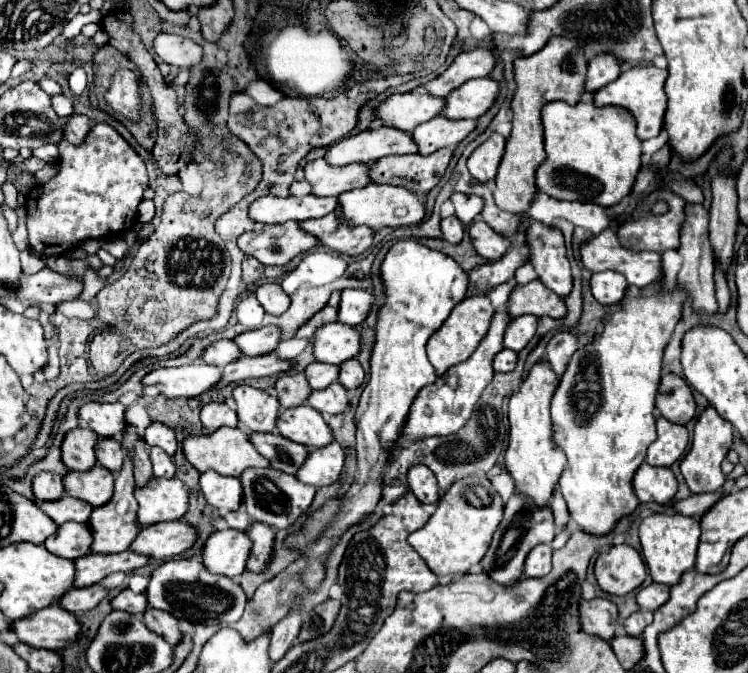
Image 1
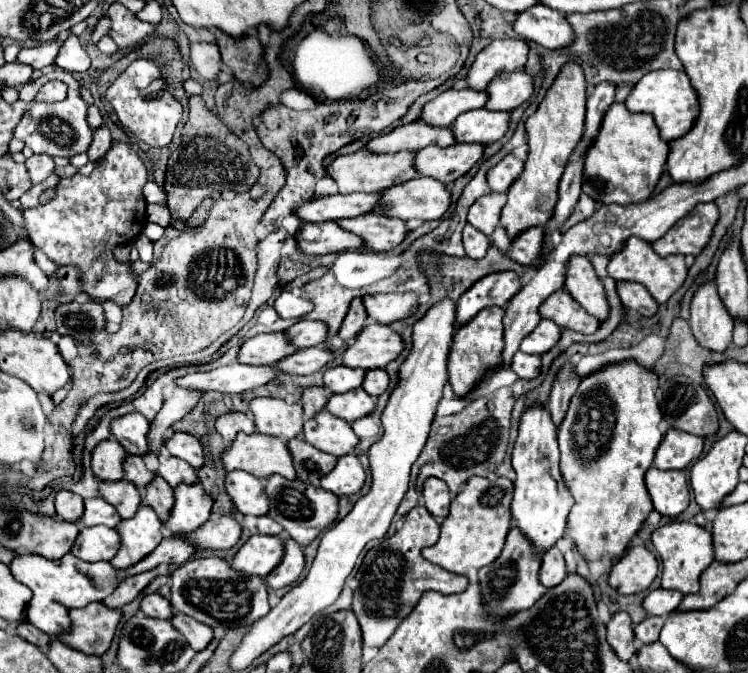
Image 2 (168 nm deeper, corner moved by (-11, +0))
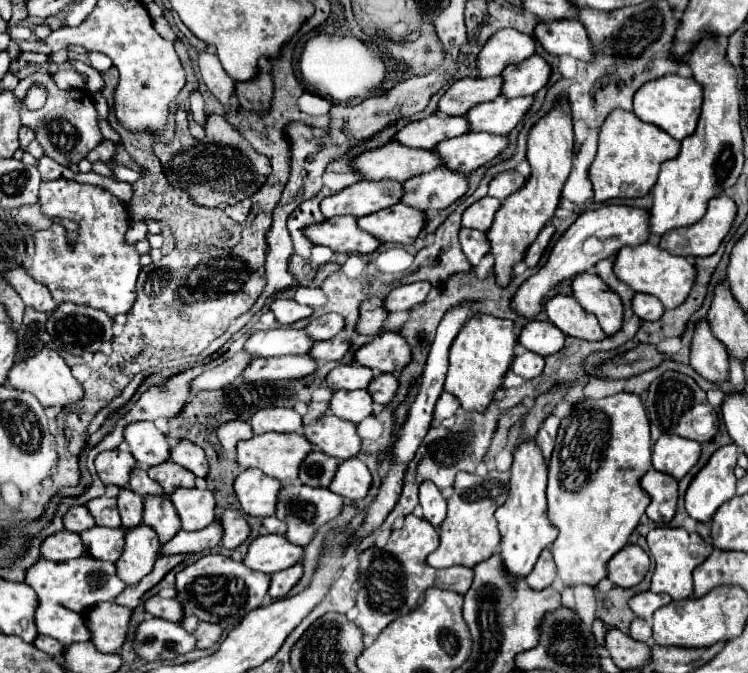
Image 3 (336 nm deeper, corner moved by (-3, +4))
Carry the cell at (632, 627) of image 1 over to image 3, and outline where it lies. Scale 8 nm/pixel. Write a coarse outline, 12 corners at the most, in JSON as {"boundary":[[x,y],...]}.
{"boundary":[[635,618],[631,622],[629,636],[639,642],[651,638],[651,624]]}

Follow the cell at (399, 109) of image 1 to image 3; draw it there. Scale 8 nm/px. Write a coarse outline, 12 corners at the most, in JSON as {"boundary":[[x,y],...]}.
{"boundary":[[501,76],[461,78],[439,98],[437,112],[463,116],[495,100]]}

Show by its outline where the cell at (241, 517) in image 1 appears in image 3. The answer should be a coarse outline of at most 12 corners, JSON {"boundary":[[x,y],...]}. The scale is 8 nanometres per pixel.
{"boundary":[[275,516],[263,518],[263,528],[273,534],[285,534],[285,526]]}

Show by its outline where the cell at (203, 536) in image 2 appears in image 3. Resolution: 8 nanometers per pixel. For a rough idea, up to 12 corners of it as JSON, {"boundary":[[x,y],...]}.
{"boundary":[[225,510],[215,518],[223,528],[221,546],[233,550],[249,536],[241,512]]}

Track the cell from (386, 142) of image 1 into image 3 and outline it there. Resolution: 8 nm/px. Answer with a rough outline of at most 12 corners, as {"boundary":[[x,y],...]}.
{"boundary":[[431,114],[405,124],[395,142],[431,150],[467,134],[467,118]]}

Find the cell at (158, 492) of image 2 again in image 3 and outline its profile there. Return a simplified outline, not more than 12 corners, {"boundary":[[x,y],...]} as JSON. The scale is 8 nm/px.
{"boundary":[[167,494],[143,498],[143,524],[161,542],[179,532]]}

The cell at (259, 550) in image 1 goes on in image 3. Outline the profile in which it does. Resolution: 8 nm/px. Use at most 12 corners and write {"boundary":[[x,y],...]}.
{"boundary":[[297,562],[271,574],[269,596],[273,600],[287,596],[303,574]]}

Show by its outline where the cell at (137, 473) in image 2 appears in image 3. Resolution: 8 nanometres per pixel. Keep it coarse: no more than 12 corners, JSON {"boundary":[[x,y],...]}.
{"boundary":[[139,466],[131,470],[129,488],[139,496],[163,494]]}

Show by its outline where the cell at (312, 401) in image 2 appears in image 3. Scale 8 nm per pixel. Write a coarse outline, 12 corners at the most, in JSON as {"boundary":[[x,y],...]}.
{"boundary":[[309,402],[303,424],[315,422],[321,414],[325,414],[325,402]]}

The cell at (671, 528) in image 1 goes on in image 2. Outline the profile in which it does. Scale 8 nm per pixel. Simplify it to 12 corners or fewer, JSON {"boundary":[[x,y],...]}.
{"boundary":[[691,522],[653,532],[661,586],[685,596],[715,560],[711,534]]}

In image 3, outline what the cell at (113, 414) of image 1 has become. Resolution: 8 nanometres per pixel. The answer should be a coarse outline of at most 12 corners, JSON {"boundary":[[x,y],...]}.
{"boundary":[[133,422],[123,438],[143,468],[169,458],[153,422]]}

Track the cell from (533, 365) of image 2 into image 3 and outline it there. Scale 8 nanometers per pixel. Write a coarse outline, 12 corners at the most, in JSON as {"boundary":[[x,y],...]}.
{"boundary":[[533,352],[513,358],[511,370],[535,378],[543,370],[543,358]]}

